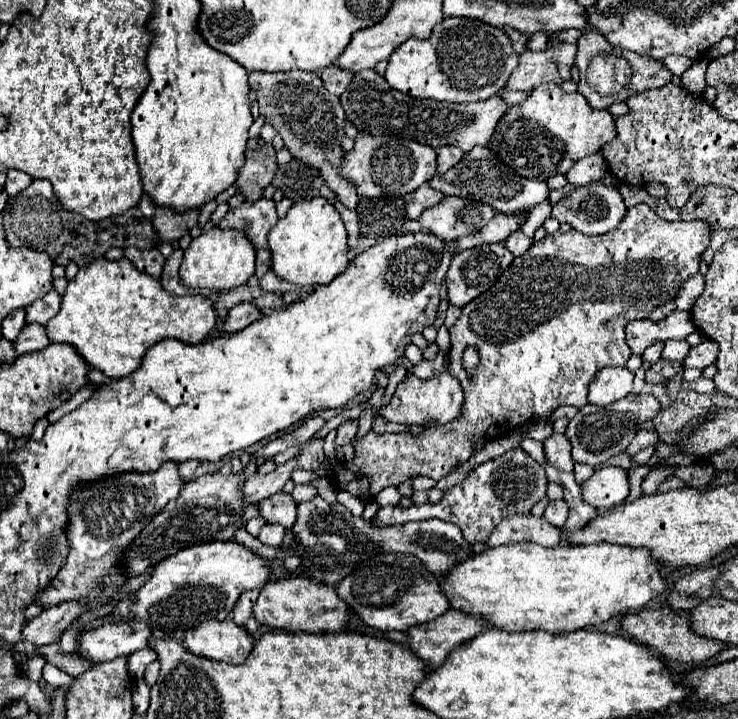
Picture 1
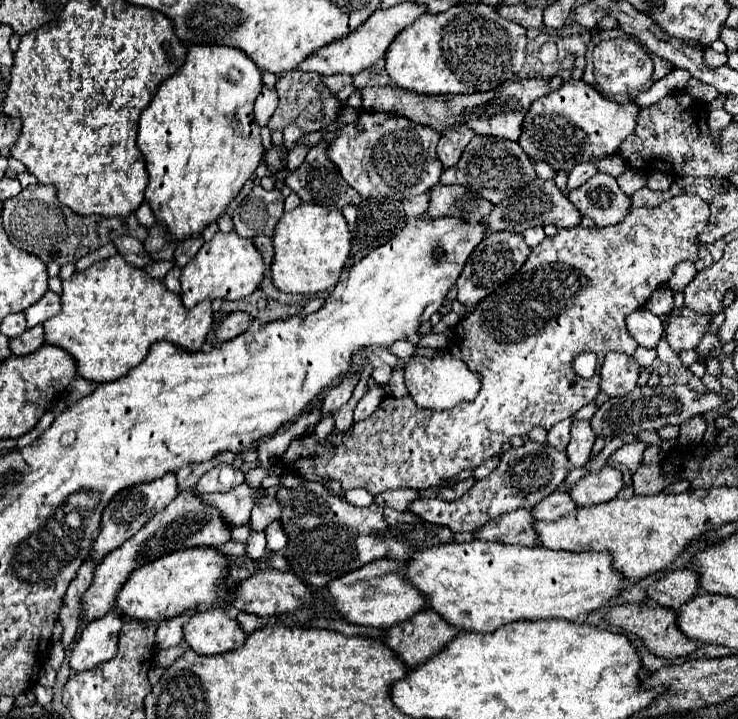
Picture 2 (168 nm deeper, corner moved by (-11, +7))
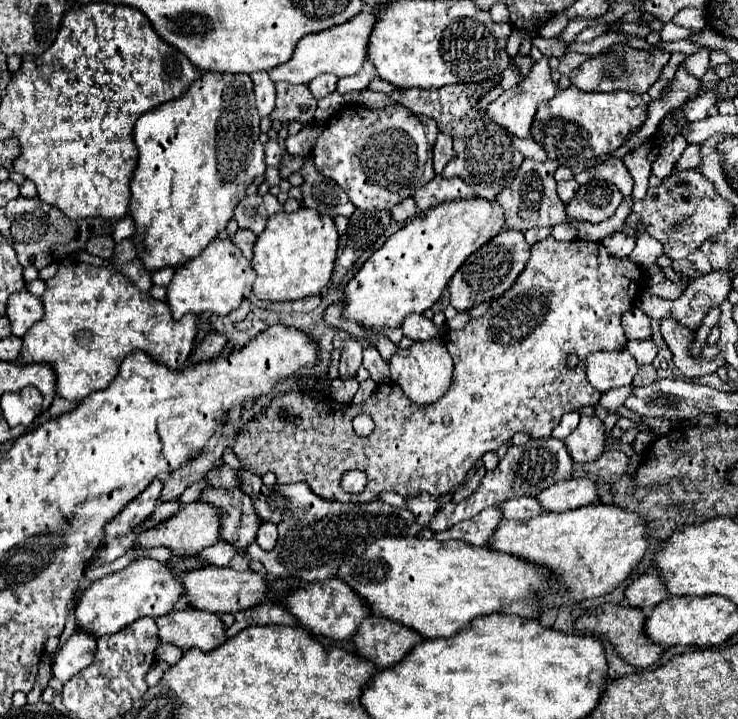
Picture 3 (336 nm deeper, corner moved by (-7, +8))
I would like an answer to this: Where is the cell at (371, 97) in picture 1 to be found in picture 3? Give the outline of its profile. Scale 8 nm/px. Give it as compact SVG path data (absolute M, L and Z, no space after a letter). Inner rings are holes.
M544 56L532 66L532 72L528 72L528 76L518 86L514 86L510 90L504 90L502 96L498 96L494 102L488 104L488 118L492 122L496 122L498 126L506 128L510 134L514 134L518 138L526 138L530 134L530 124L532 124L534 114L536 114L536 108L540 106L540 102L550 100L554 94L556 94L556 86L550 78L548 58Z

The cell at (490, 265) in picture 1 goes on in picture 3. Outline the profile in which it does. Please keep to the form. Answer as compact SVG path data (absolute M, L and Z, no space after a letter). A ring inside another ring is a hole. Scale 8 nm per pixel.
M502 230L480 250L470 254L468 260L456 270L456 274L452 276L452 280L448 284L450 304L456 310L466 312L480 302L488 302L488 300L500 296L514 284L516 276L524 270L528 258L530 258L530 246L526 244L524 234L516 232L516 230Z

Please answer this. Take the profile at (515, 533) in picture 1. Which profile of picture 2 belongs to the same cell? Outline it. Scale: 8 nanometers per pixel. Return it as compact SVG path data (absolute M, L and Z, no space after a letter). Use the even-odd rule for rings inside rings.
M514 509L488 521L486 525L482 525L482 529L476 529L472 535L482 541L496 541L504 545L538 545L532 521L534 519L530 509Z

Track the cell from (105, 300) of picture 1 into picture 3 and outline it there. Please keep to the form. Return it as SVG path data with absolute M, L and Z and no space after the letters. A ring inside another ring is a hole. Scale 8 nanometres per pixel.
M82 262L72 266L60 266L58 274L46 280L46 292L42 296L44 316L24 334L24 348L18 362L48 362L56 370L56 392L66 400L82 400L90 392L104 390L116 376L120 362L134 350L144 350L152 358L160 360L168 368L182 368L192 352L194 338L198 332L196 314L182 316L180 320L172 318L172 312L166 302L156 300L148 294L142 294L136 284L126 276L120 276L114 268L100 266L82 272Z

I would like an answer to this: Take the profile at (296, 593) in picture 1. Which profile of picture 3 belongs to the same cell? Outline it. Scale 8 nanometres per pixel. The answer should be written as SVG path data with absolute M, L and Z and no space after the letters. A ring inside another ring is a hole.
M206 566L200 570L182 572L180 580L184 582L184 596L188 604L200 610L214 612L214 614L222 614L222 612L236 614L240 610L258 606L262 598L266 596L266 586L268 586L266 578L258 572L252 572L252 570L236 572L232 568L218 568L218 566Z

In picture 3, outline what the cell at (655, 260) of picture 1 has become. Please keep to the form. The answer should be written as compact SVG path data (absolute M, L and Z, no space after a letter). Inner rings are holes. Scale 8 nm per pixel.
M548 236L544 240L540 240L538 244L532 246L532 254L530 254L530 260L524 268L524 272L516 278L516 282L512 284L512 288L508 292L504 292L500 298L496 298L492 302L492 306L486 310L486 314L482 318L470 318L470 322L460 328L460 330L450 330L444 338L446 342L446 348L450 352L450 356L454 358L454 382L448 390L448 394L444 398L440 398L436 404L430 404L430 406L418 406L414 402L410 402L402 388L396 384L396 382L382 382L378 384L376 392L362 404L362 406L356 406L356 404L338 404L338 402L330 402L326 406L326 400L322 402L316 402L316 400L308 400L302 392L290 392L290 394L284 394L284 396L278 396L272 400L272 404L266 408L266 412L262 412L254 422L248 422L236 436L236 442L232 446L232 450L238 454L238 458L244 462L246 470L262 476L266 472L272 472L276 474L278 478L278 484L290 484L290 482L306 482L312 492L316 492L318 496L326 498L326 500L338 500L338 502L370 502L370 500L376 500L376 496L380 492L398 492L402 496L408 496L408 494L418 494L422 490L426 490L428 494L432 496L440 496L440 494L446 494L450 492L454 486L458 486L466 472L470 468L474 468L474 464L486 454L486 452L492 452L492 450L498 450L502 444L506 444L506 440L510 440L516 432L526 432L530 434L532 438L544 438L544 436L550 436L554 426L558 424L558 420L562 418L562 414L566 412L578 412L582 406L586 404L598 404L598 398L600 398L600 392L596 392L590 384L588 384L588 378L586 378L586 372L584 372L584 360L592 354L592 352L602 352L602 350L624 350L626 344L628 344L628 338L624 338L624 330L620 326L620 318L626 310L630 310L630 304L636 300L636 296L640 294L642 288L630 288L630 284L640 284L644 282L644 272L638 264L634 264L630 258L616 258L612 256L602 244L598 242L588 242L588 240L570 240L570 242L558 242L556 238ZM568 354L578 354L580 356L580 364L574 368L574 370L568 370L566 368L566 356ZM280 412L286 412L290 414L290 420L282 418ZM358 414L368 414L372 420L374 420L374 430L370 436L358 436L352 428L352 420L358 416ZM300 416L300 422L294 424L294 418ZM346 470L362 470L366 472L368 476L368 482L364 486L364 490L360 494L348 494L340 488L340 476L346 472Z

